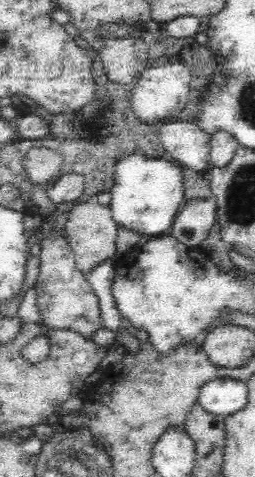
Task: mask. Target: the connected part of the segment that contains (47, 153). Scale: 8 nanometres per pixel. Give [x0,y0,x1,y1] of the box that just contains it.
[24,146,63,183]

